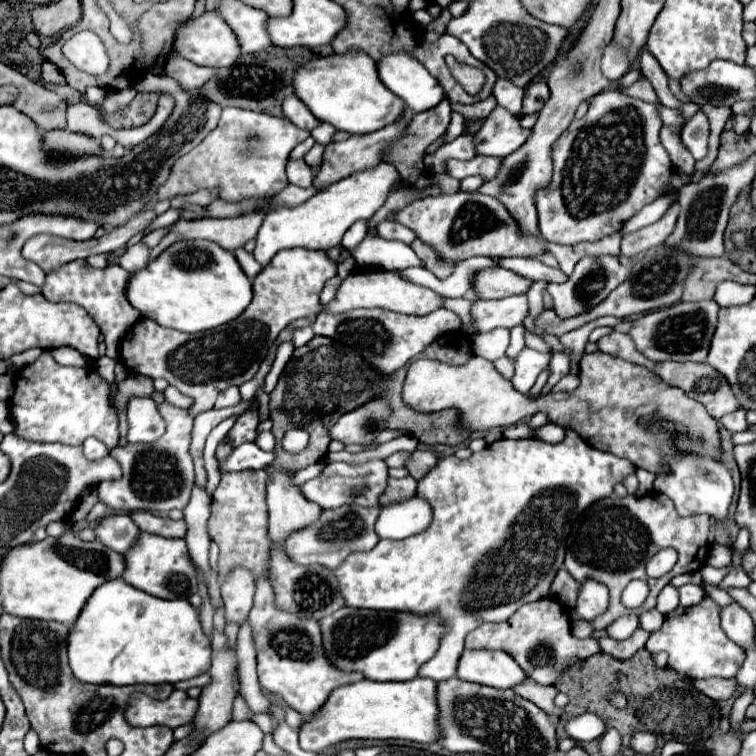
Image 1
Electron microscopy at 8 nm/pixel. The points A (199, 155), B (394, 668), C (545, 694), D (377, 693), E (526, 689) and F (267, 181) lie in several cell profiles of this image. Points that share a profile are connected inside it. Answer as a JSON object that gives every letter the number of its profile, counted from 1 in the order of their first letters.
{"A":1,"B":2,"C":3,"D":4,"E":3,"F":1}

